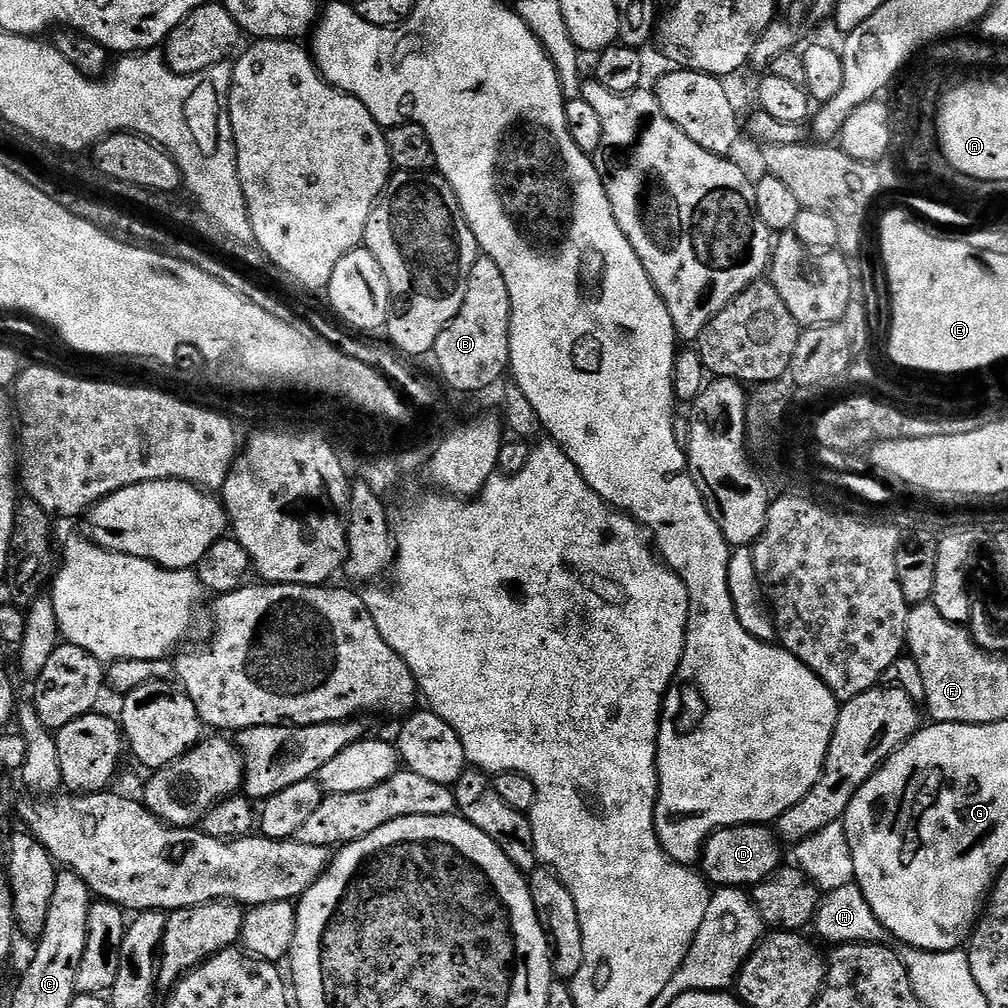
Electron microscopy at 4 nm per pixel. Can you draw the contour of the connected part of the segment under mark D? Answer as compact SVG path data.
M741 824L720 828L709 836L701 852L700 868L711 885L725 888L751 888L777 871L782 860L782 844L767 825Z

